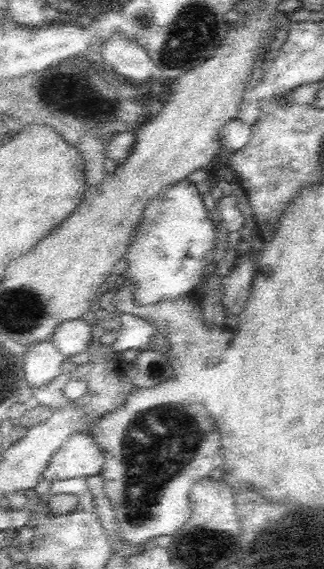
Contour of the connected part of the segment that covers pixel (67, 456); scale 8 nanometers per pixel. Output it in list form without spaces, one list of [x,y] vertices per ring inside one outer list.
[[[80,430],[68,436],[52,455],[48,467],[42,473],[42,480],[70,480],[94,476],[101,473],[104,465],[104,452],[88,430]]]

